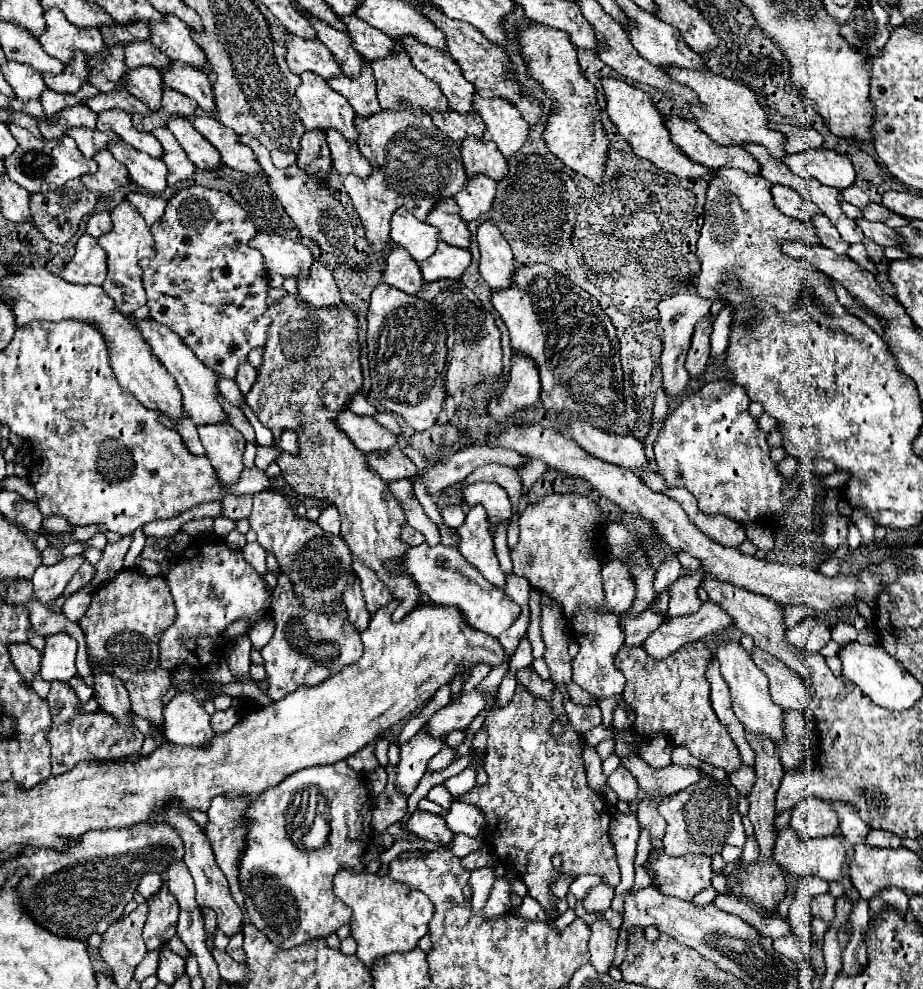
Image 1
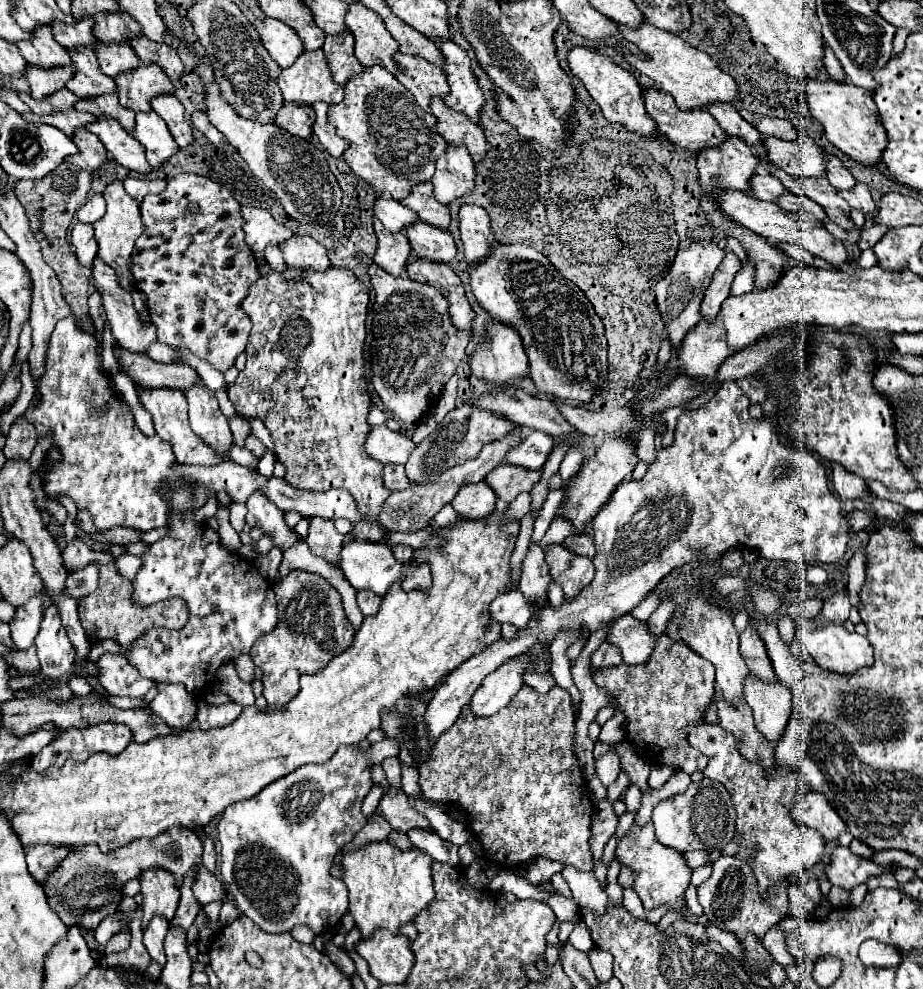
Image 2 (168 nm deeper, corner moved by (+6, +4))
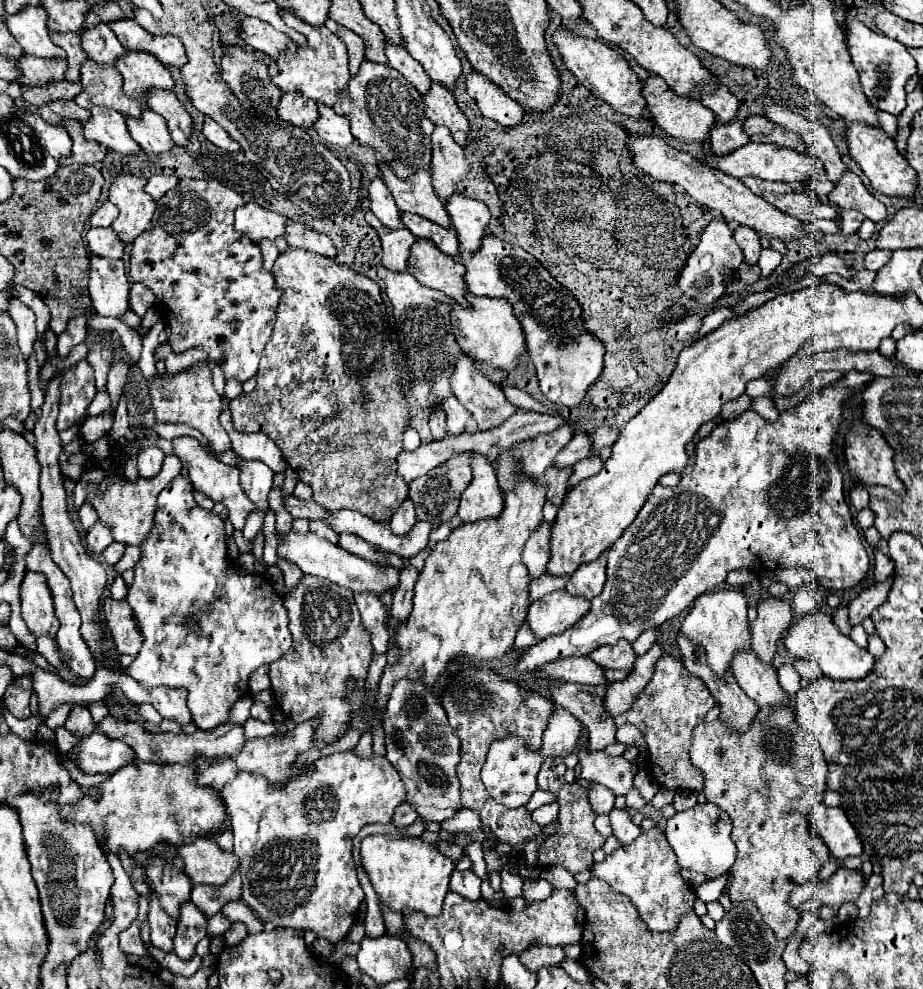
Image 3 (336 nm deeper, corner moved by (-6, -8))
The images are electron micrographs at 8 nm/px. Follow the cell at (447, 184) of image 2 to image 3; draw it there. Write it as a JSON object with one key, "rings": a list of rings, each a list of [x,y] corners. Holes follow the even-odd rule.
{"rings":[[[436,126],[432,132],[432,186],[442,202],[448,202],[450,196],[456,194],[456,184],[468,174],[470,162],[464,150],[454,142],[450,130],[444,126]]]}

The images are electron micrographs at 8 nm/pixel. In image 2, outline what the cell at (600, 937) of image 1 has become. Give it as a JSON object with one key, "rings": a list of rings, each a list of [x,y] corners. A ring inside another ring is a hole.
{"rings":[[[564,866],[560,874],[568,882],[568,886],[572,890],[572,898],[576,900],[576,904],[580,908],[590,908],[598,916],[602,916],[606,912],[608,896],[602,890],[600,882],[596,880],[594,872],[580,872],[580,870],[574,870],[572,866]]]}

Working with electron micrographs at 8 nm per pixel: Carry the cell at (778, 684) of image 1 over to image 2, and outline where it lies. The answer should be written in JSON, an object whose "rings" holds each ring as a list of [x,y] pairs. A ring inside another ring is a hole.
{"rings":[[[748,624],[744,632],[740,632],[740,652],[742,652],[742,658],[748,666],[748,670],[754,676],[762,678],[764,682],[776,680],[776,674],[774,674],[770,658],[766,654],[764,642],[762,642],[762,638],[758,638],[758,630],[754,630],[752,624]]]}

